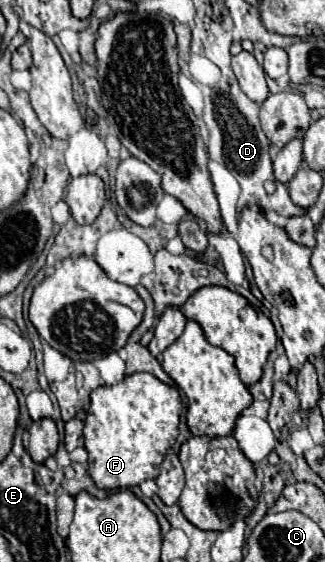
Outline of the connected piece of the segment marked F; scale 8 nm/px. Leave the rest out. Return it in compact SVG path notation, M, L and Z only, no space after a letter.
M149 373L127 375L111 387L91 393L91 409L85 419L83 439L89 453L89 475L99 489L129 489L145 479L155 479L159 465L177 439L181 415L177 389L163 385Z

